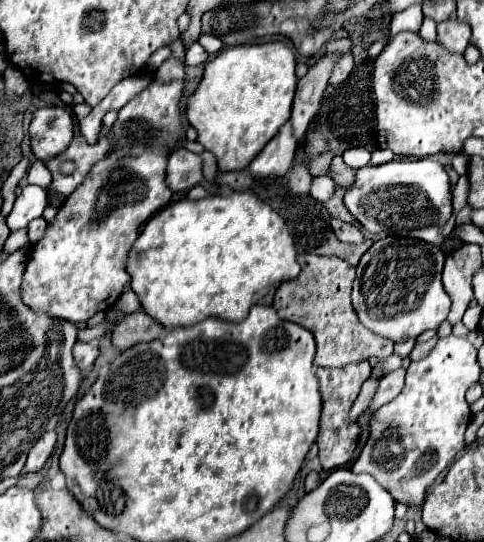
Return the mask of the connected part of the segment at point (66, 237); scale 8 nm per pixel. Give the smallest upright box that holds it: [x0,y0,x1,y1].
[22,78,186,324]

